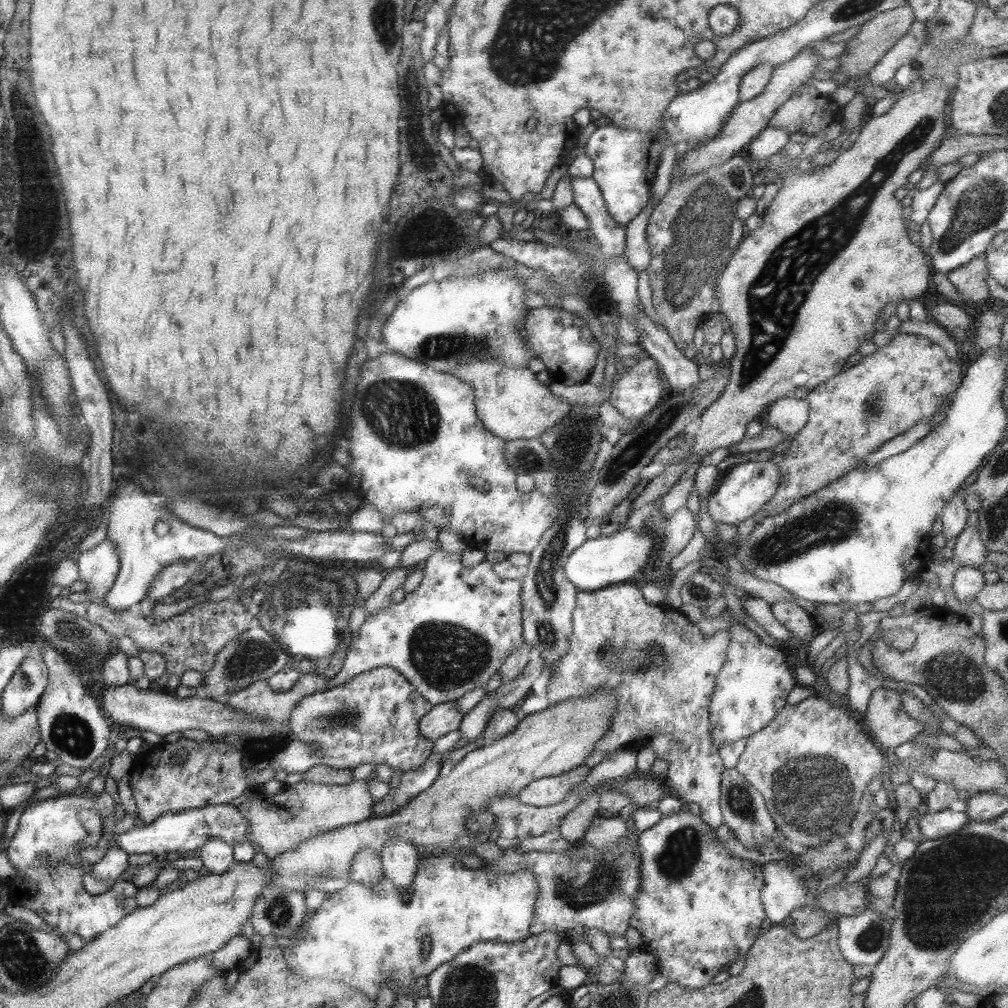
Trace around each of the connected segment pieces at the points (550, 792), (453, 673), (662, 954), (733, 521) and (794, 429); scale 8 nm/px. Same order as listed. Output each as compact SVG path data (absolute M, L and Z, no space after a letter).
M581 765L560 776L532 781L518 793L519 802L534 807L554 805L565 796L565 793L575 788L589 775L589 769L587 765Z
M438 548L435 552L431 552L425 559L424 568L422 570L423 576L419 585L411 591L411 593L404 593L403 599L399 603L394 603L389 600L388 606L382 608L377 612L374 612L371 616L368 616L359 627L359 631L353 638L351 646L347 647L345 652L345 659L342 660L342 666L339 672L326 680L327 689L331 689L338 685L343 685L349 681L349 679L358 676L359 674L374 670L379 667L393 668L397 670L401 676L405 678L413 686L413 689L417 691L417 694L431 704L432 706L442 703L449 703L456 701L461 695L469 692L478 687L485 687L487 682L491 680L493 674L497 673L501 667L502 660L505 660L509 653L514 652L516 649L520 649L523 646L522 642L522 628L521 628L521 587L520 582L516 580L503 580L492 569L492 564L483 560L475 565L465 565L461 560L461 554L459 553L447 553L441 548Z
M687 809L673 815L663 816L662 819L653 826L646 828L636 838L635 853L638 854L640 860L640 887L637 896L633 899L633 910L629 917L629 928L634 928L641 934L641 950L648 952L654 956L656 964L656 974L660 974L667 978L667 982L680 984L688 989L696 989L714 982L717 978L723 976L723 972L733 962L747 956L748 948L759 934L759 924L764 919L764 912L760 903L760 890L762 887L762 874L759 864L755 863L755 867L751 865L742 866L738 857L732 856L727 852L721 843L714 838L714 831L705 824L698 815L693 815Z
M771 460L762 462L745 462L735 467L726 468L722 474L717 490L709 499L708 513L711 520L737 526L741 520L749 518L756 513L773 496L777 485L780 483L780 468Z
M786 396L768 405L762 416L764 426L776 428L783 437L792 438L801 430L808 415L805 399Z

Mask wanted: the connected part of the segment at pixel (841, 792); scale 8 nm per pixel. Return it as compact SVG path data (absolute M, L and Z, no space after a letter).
M811 694L798 704L785 704L765 727L750 734L734 769L764 799L776 830L791 842L804 847L816 847L819 843L832 839L835 834L845 832L851 819L861 809L863 790L873 778L880 779L883 773L890 775L890 764L883 757L860 719L851 714L846 706L832 705Z

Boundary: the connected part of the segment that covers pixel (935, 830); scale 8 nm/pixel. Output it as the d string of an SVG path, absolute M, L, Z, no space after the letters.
M950 809L941 812L924 812L922 810L921 815L919 821L921 840L934 839L955 832L968 821L968 816L964 812L955 812Z

